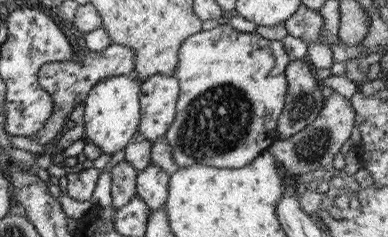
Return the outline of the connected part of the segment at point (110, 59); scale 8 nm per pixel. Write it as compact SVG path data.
M110 44L100 52L89 52L82 55L82 59L76 61L53 61L41 65L37 72L37 83L50 95L52 99L52 112L42 124L42 128L32 134L30 141L38 145L55 144L61 134L73 126L70 113L74 107L78 107L86 99L89 89L102 79L127 76L131 74L134 65L134 51L124 45Z

